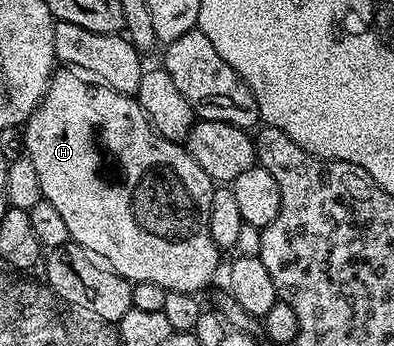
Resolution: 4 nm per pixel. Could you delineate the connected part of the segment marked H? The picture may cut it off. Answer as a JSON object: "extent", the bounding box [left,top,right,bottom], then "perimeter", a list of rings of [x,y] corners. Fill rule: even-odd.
{"extent":[24,70,220,294],"perimeter":[[[74,70],[55,71],[50,78],[50,85],[46,88],[44,98],[38,103],[36,110],[28,117],[24,125],[24,152],[29,156],[32,166],[36,166],[42,199],[52,202],[52,206],[56,206],[56,210],[64,217],[73,243],[87,248],[93,256],[97,256],[99,260],[121,274],[125,280],[134,284],[156,282],[156,286],[164,286],[167,292],[193,292],[195,294],[201,293],[201,288],[209,286],[210,279],[213,278],[214,271],[218,268],[218,256],[220,256],[220,250],[216,242],[212,242],[212,234],[208,230],[208,214],[212,206],[215,181],[211,180],[208,174],[204,174],[200,166],[196,166],[196,162],[181,143],[164,138],[150,125],[150,120],[134,96],[126,96],[122,92],[107,88],[101,82],[88,82],[85,75]]]}

